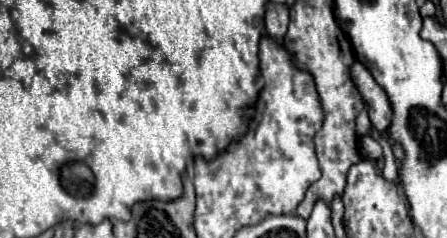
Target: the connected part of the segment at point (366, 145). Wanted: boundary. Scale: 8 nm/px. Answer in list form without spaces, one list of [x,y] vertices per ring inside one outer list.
[[[369,134],[365,135],[359,144],[359,150],[362,157],[369,160],[379,160],[383,158],[381,145]]]

